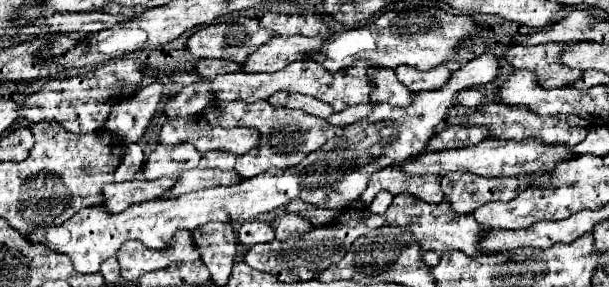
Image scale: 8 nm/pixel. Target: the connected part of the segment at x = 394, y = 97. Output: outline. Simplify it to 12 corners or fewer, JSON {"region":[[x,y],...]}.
{"region":[[375,68],[367,76],[371,102],[407,106],[413,94],[393,70]]}

